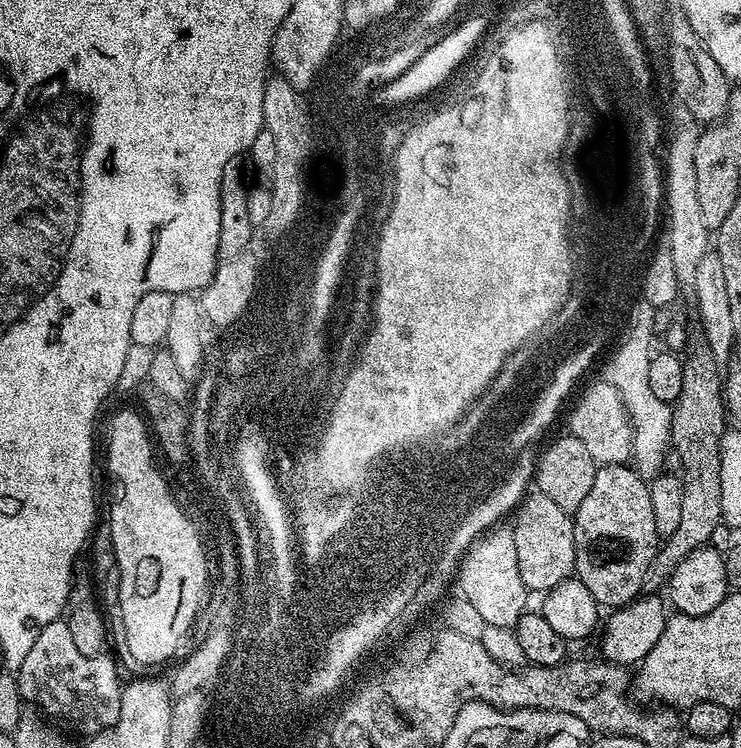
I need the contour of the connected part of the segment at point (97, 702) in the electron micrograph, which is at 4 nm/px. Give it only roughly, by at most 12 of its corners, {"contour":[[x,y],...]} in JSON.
{"contour":[[67,619],[40,631],[15,678],[24,702],[76,732],[122,710],[120,672]]}

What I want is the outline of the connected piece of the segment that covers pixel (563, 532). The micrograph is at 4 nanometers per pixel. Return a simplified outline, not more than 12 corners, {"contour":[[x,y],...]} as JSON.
{"contour":[[525,495],[511,527],[518,573],[546,594],[575,573],[574,520]]}

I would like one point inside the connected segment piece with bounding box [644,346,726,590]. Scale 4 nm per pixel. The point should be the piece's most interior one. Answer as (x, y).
(698, 426)

